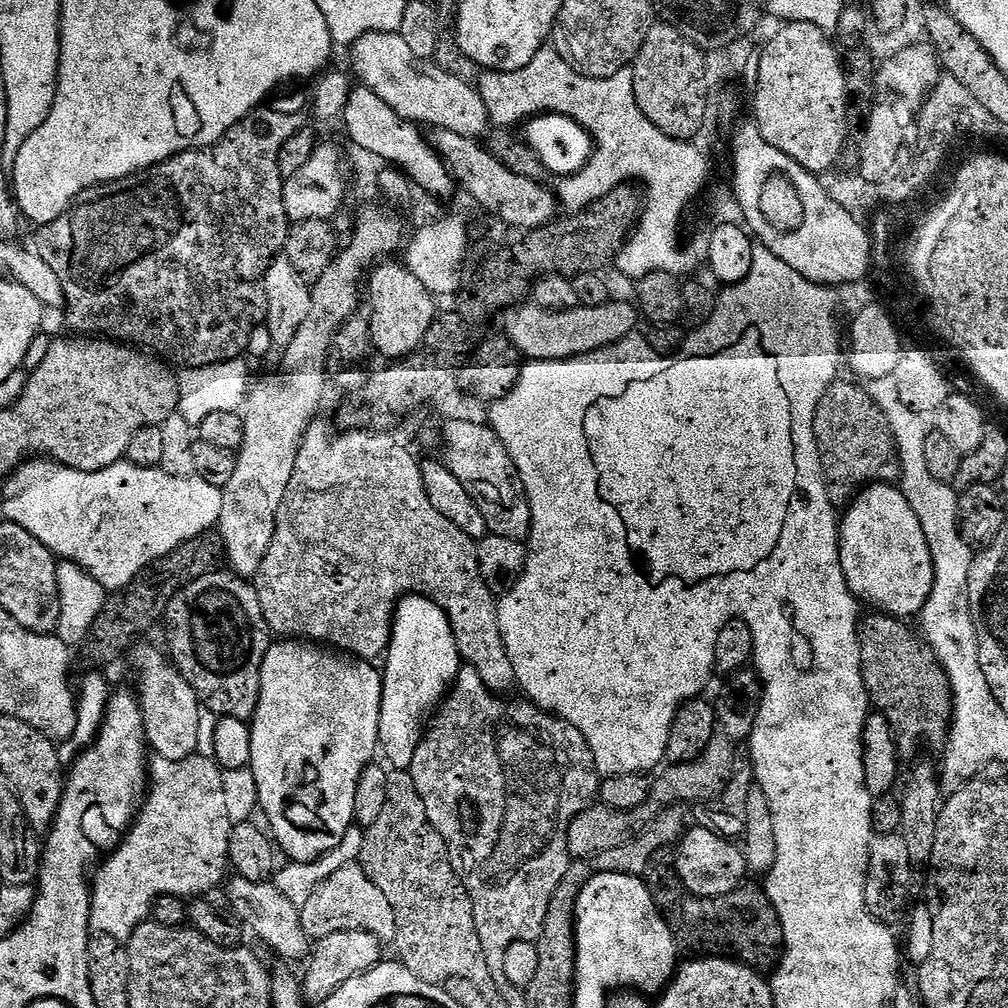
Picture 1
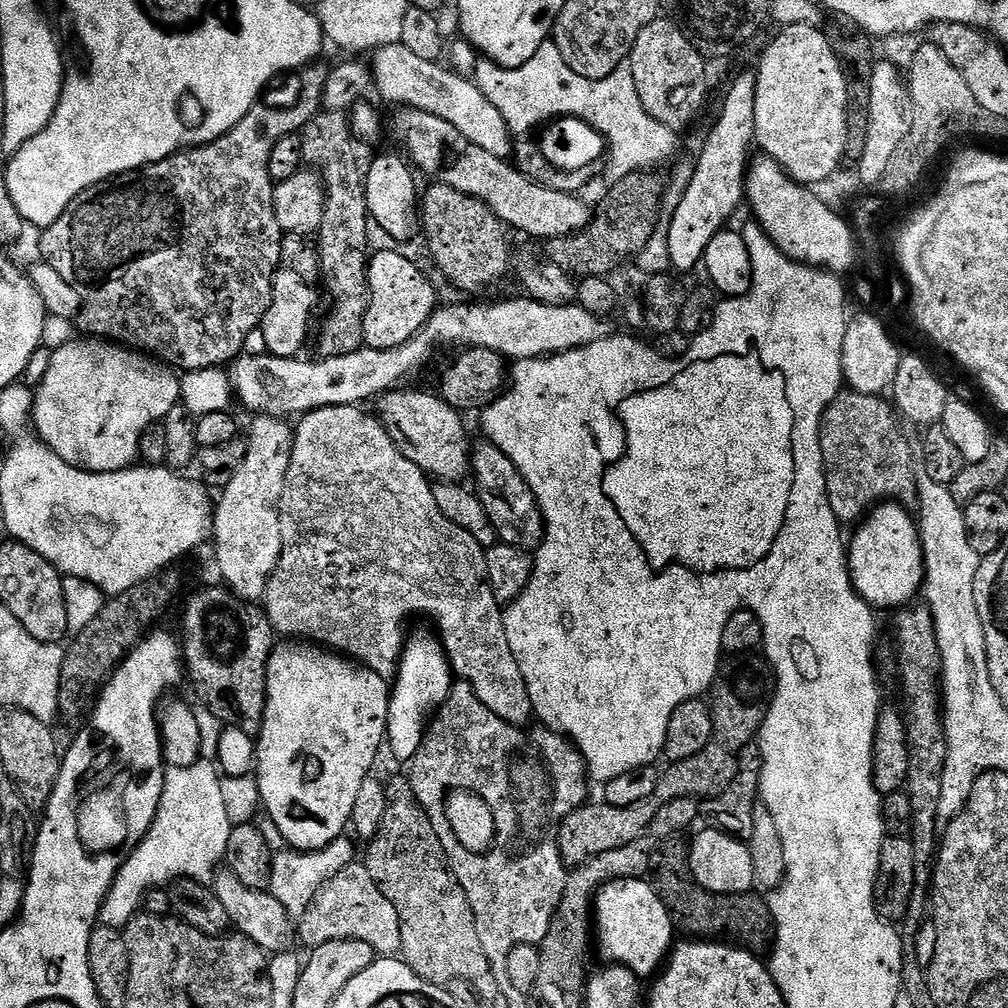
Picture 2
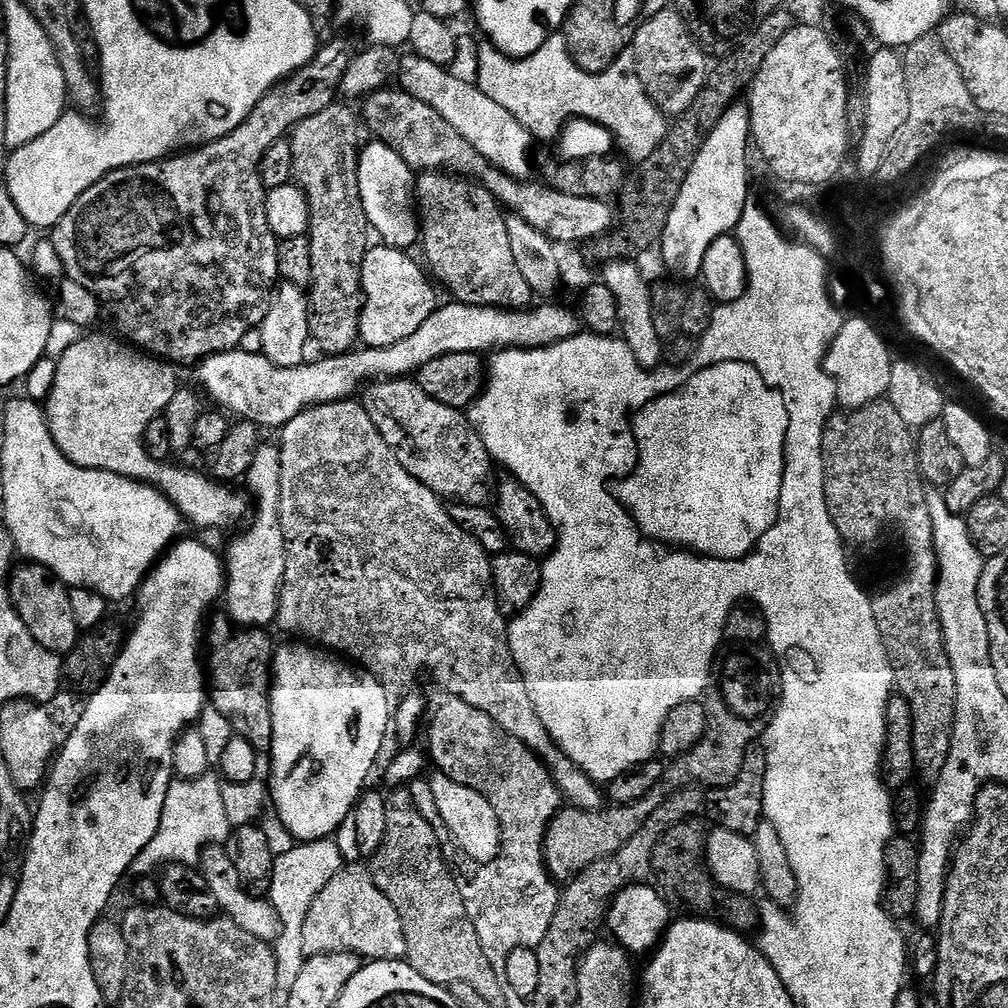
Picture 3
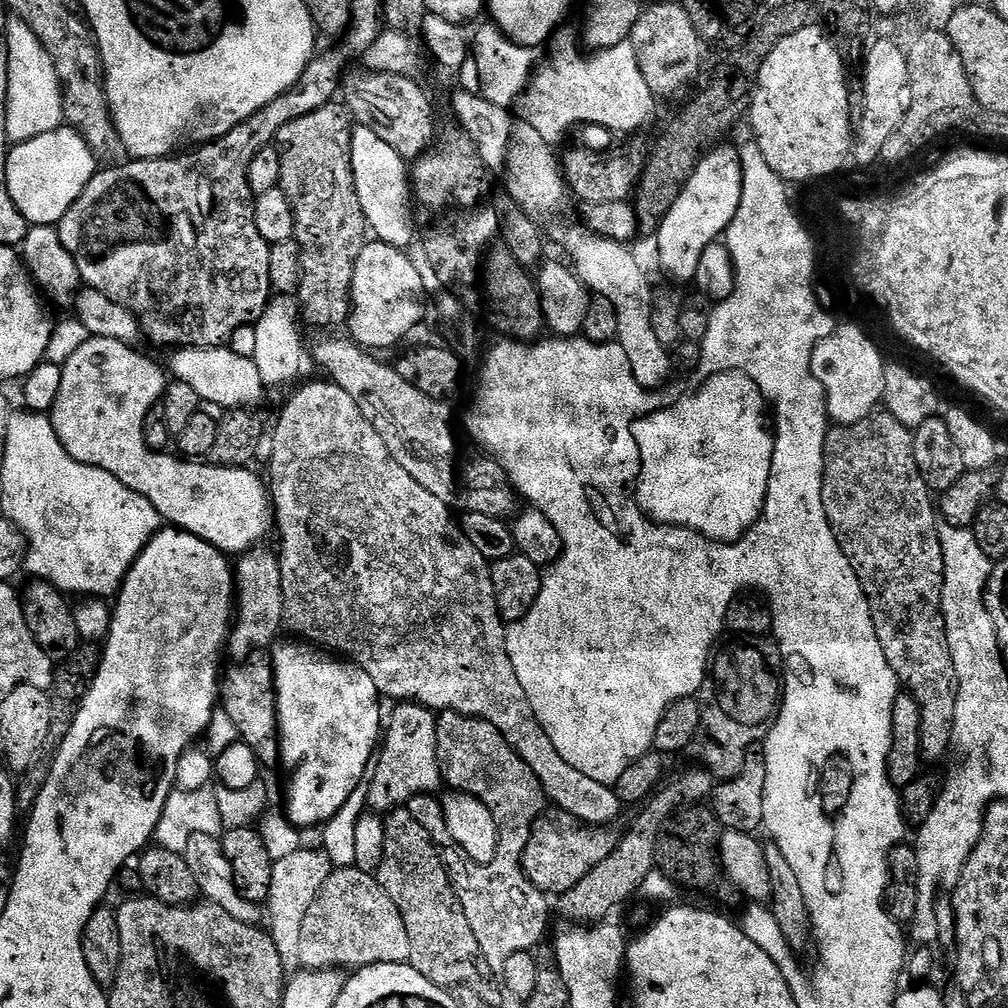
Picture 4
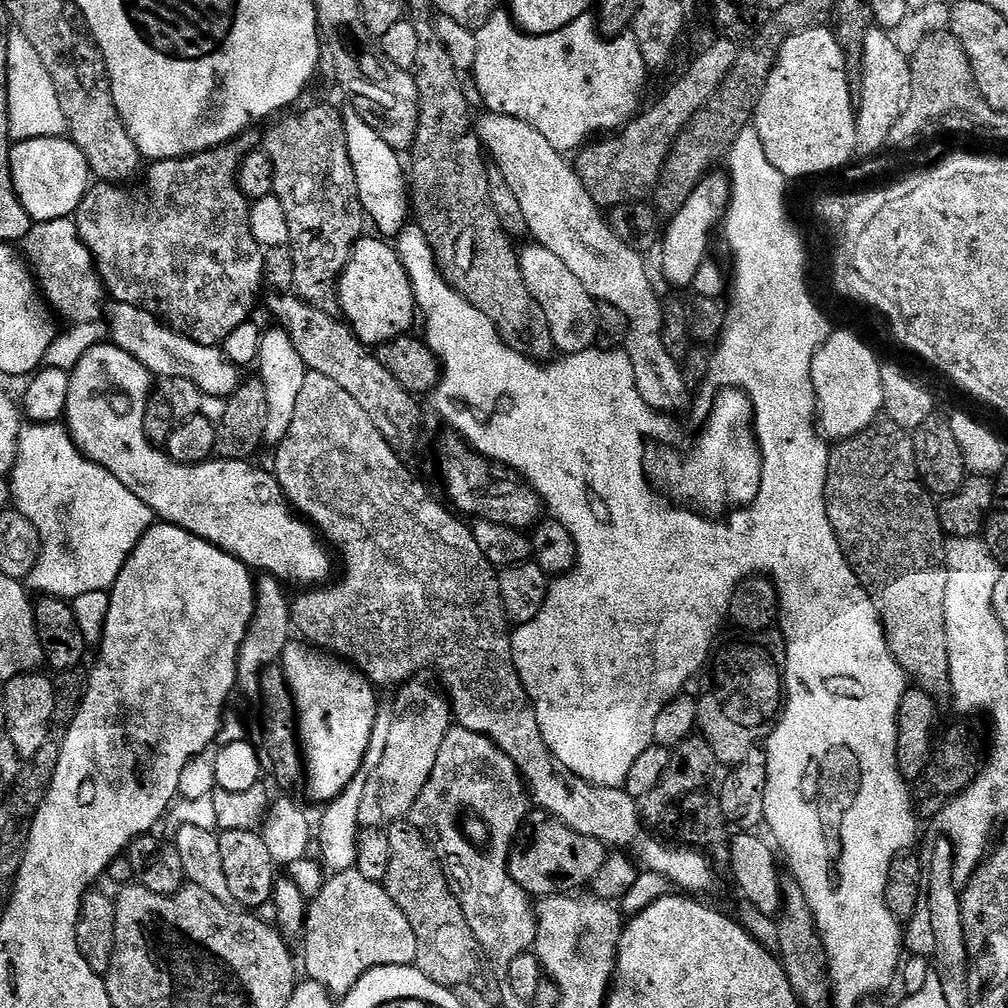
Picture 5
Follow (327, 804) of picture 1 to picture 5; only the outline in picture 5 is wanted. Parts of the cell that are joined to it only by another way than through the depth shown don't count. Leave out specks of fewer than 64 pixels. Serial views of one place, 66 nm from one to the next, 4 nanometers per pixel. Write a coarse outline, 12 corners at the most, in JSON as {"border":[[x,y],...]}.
{"border":[[284,647],[306,784],[331,802],[362,766],[376,713],[363,672]]}

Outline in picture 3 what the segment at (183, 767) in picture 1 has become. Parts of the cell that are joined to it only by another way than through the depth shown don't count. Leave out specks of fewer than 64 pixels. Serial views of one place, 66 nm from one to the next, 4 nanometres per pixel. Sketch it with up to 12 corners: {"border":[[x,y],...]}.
{"border":[[173,779],[158,834],[132,863],[199,865],[233,826],[221,781]]}

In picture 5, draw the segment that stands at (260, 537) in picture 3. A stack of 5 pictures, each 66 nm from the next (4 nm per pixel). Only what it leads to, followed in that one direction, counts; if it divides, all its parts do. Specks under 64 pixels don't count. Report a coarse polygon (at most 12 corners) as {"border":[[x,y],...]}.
{"border":[[276,577],[255,581],[256,605],[236,663],[236,688],[260,676],[293,639],[292,606]]}

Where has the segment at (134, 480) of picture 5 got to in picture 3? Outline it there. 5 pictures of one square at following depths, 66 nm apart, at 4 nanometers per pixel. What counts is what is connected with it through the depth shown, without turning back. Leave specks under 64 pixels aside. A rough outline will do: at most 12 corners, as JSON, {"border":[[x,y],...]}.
{"border":[[108,336],[56,360],[62,454],[151,484],[200,528],[249,515],[203,471],[146,454],[175,367]]}

